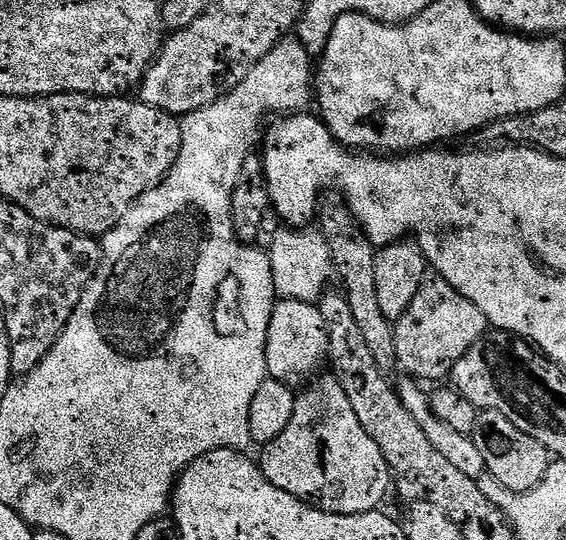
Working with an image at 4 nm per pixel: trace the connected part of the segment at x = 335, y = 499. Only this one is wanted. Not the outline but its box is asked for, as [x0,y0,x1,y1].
[258,374,392,515]

